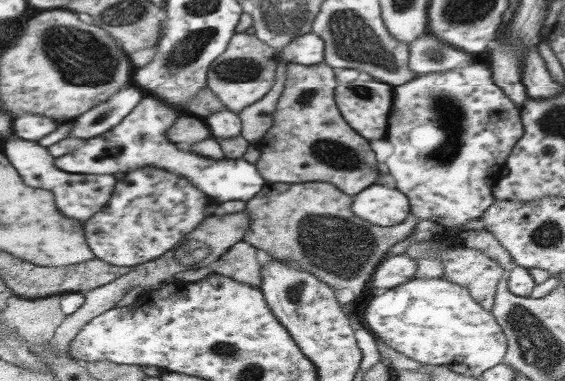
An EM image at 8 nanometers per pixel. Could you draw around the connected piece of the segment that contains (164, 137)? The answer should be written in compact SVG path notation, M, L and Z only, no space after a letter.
M147 95L116 129L102 133L96 139L90 139L80 151L72 155L58 157L56 165L67 173L93 175L128 174L134 172L134 169L154 165L160 169L168 169L176 175L184 175L196 188L206 193L206 196L216 198L218 205L236 200L248 203L265 190L267 182L264 180L264 175L260 174L257 164L248 163L243 158L233 160L226 157L217 160L192 150L184 151L184 148L172 143L168 139L168 129L182 115L184 115L182 110L175 108L164 98Z

